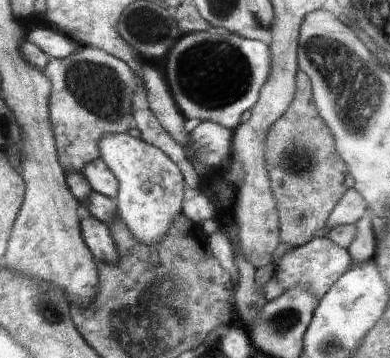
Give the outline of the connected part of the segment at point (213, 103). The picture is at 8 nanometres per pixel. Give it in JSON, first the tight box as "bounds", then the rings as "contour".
{"bounds":[162,29,271,131],"contour":[[[214,29],[183,34],[166,55],[166,71],[162,71],[169,92],[185,119],[196,118],[201,122],[212,122],[234,131],[240,124],[244,111],[252,109],[258,101],[259,91],[270,75],[271,53],[269,46],[260,40],[251,40],[234,35],[226,29]]]}

